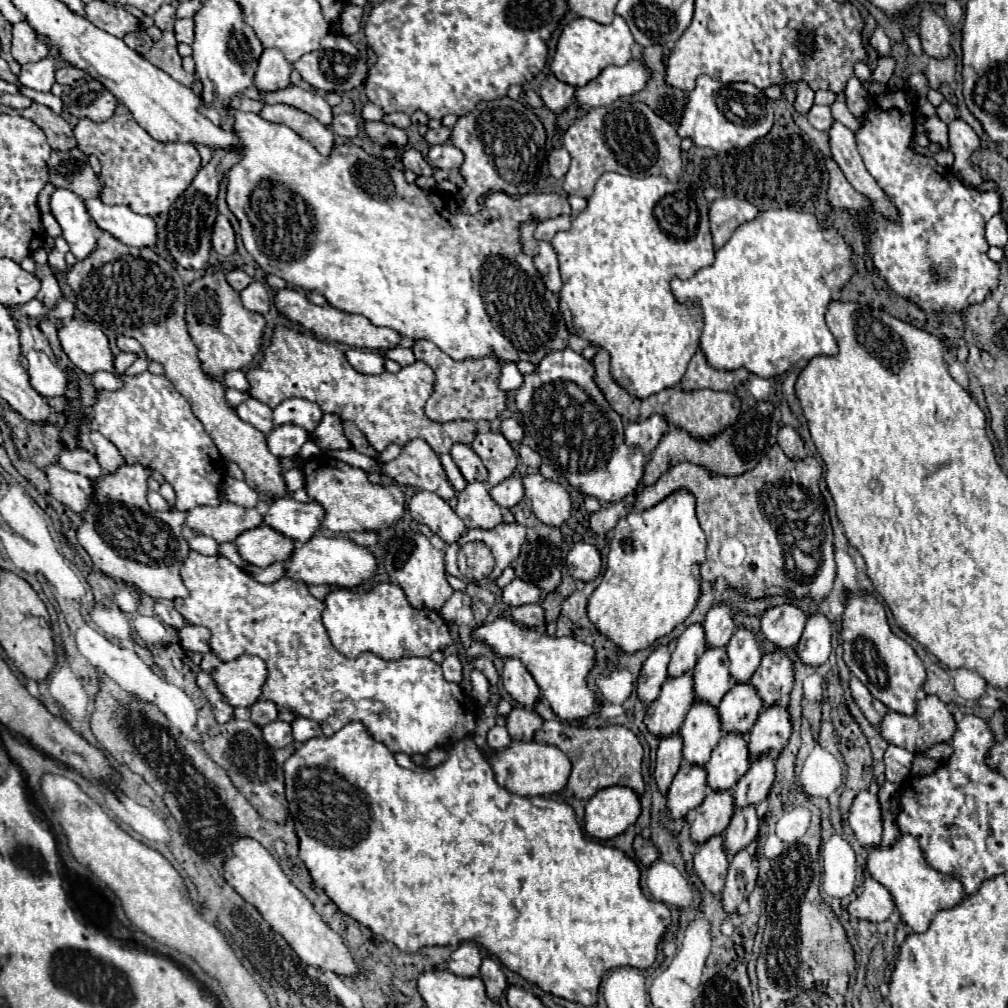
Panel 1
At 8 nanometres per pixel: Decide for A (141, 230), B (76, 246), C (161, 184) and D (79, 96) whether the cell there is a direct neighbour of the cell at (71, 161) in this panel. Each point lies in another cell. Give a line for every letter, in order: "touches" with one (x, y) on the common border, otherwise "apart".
A: touches (91, 197)
B: touches (71, 191)
C: touches (103, 184)
D: apart

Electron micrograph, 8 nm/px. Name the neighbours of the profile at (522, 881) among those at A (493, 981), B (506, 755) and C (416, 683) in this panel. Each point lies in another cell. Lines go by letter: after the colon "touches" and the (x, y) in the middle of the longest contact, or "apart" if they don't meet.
A: touches (498, 960)
B: touches (508, 789)
C: touches (367, 731)

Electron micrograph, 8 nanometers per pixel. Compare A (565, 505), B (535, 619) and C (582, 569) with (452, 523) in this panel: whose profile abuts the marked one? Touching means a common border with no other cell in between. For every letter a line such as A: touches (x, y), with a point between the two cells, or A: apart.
A: apart
B: apart
C: apart

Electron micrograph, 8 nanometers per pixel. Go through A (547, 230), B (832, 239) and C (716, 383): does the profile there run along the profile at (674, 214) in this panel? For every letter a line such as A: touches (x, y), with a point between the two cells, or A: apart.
A: touches (563, 230)
B: touches (693, 298)
C: touches (687, 366)

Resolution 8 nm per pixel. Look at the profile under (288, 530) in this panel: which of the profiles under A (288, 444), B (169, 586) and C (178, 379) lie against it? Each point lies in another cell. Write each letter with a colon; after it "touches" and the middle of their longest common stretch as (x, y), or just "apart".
A: apart
B: apart
C: touches (277, 498)

